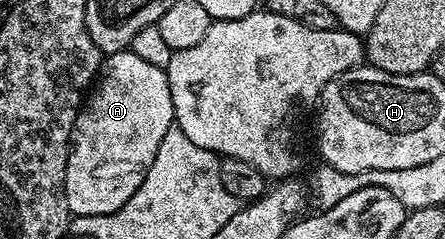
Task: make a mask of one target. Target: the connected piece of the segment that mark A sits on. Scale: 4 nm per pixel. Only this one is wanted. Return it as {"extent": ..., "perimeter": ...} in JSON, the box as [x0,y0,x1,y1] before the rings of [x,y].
{"extent":[65,49,174,216],"perimeter":[[[128,49],[105,55],[99,78],[73,122],[73,138],[65,170],[65,200],[70,216],[106,215],[123,209],[123,205],[131,201],[135,189],[143,185],[143,177],[147,177],[147,169],[151,169],[151,161],[155,161],[155,153],[159,153],[159,144],[174,123],[171,89],[164,67],[150,65]]]}

